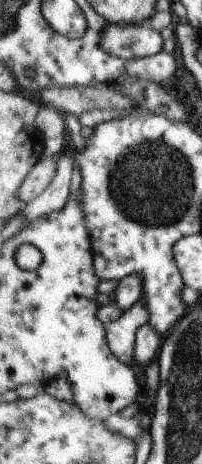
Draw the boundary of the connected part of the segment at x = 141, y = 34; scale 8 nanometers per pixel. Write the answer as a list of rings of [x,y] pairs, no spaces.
[[[148,21],[141,24],[112,24],[100,32],[102,50],[126,60],[156,56],[162,53],[164,38],[159,30],[154,30]]]

